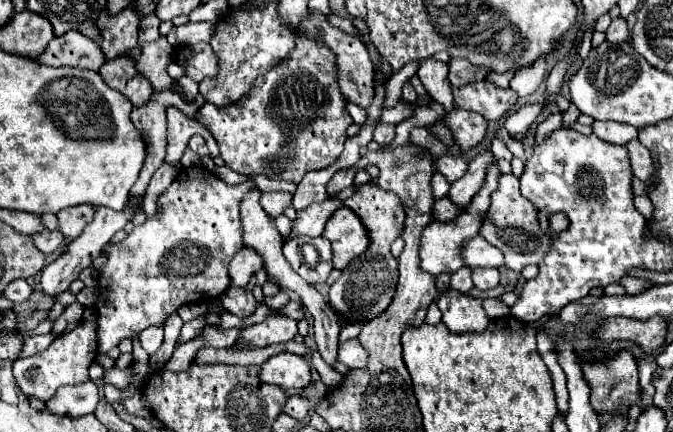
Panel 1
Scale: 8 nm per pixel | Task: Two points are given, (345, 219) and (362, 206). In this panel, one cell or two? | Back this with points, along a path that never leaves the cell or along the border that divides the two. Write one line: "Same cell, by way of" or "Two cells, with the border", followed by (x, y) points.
Two cells, with the border (341, 270), (344, 270), (352, 259), (365, 253), (366, 249), (369, 249), (370, 244), (366, 228), (362, 225), (360, 218), (349, 207), (345, 206)

